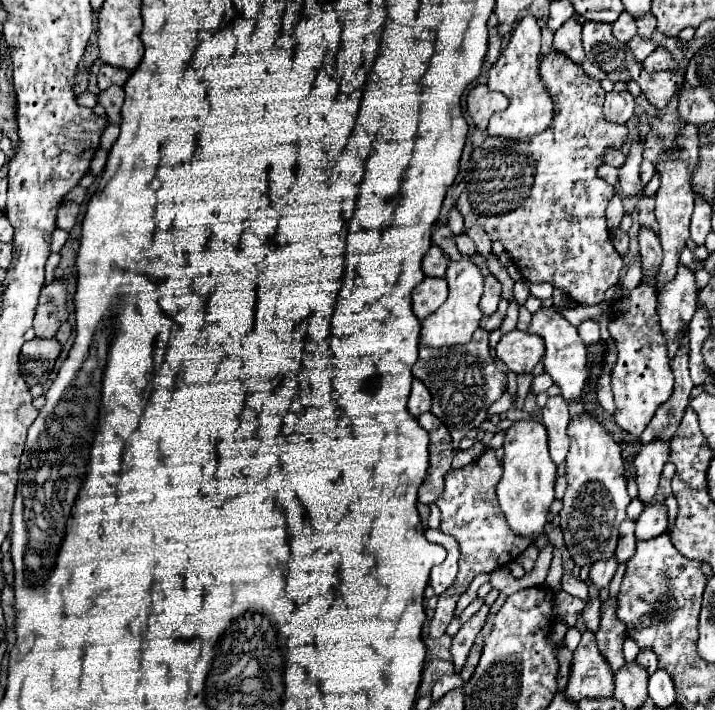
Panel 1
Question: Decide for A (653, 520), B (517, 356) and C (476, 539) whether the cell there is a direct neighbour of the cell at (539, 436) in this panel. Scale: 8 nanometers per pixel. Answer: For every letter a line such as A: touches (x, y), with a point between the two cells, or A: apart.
A: apart
B: apart
C: touches (502, 510)

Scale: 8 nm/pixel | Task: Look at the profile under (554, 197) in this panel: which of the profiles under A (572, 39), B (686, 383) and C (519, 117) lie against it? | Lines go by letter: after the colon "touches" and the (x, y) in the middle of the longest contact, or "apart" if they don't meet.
A: touches (566, 56)
B: apart
C: touches (553, 110)

